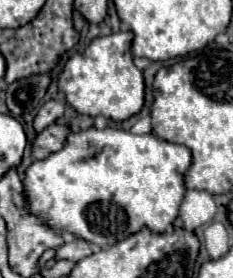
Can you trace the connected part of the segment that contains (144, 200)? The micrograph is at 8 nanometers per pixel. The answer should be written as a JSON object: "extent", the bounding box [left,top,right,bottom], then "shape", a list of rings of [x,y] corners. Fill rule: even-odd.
{"extent":[24,128,192,248],"shape":[[[86,128],[70,132],[62,150],[32,162],[26,168],[24,196],[26,210],[40,218],[40,222],[58,232],[70,232],[100,248],[110,246],[134,232],[144,224],[156,234],[166,232],[178,216],[184,194],[184,174],[190,168],[192,154],[186,146],[166,142],[154,134],[132,134],[118,128]]]}

